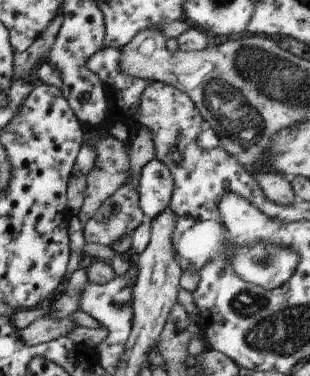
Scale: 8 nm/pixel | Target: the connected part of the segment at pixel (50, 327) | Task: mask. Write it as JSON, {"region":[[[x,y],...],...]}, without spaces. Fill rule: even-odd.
{"region":[[[44,316],[20,330],[19,337],[28,346],[34,346],[60,337],[66,337],[68,331],[72,331],[76,326],[69,317],[52,319],[52,317]]]}

